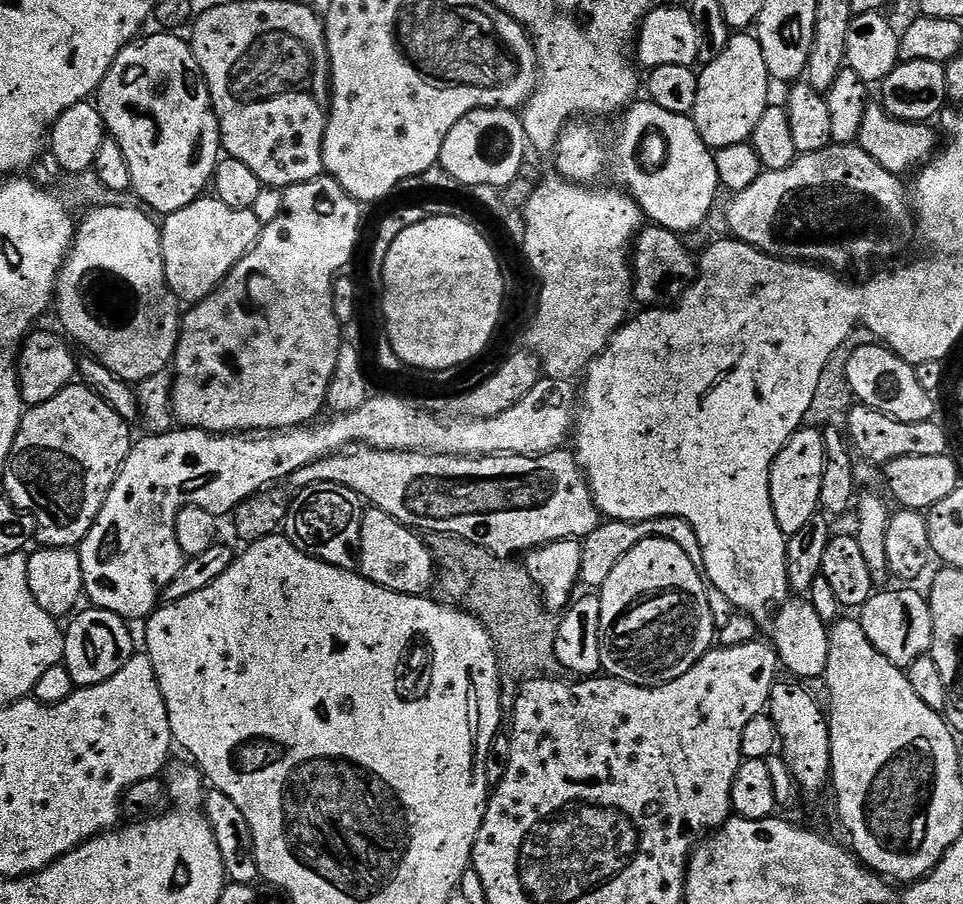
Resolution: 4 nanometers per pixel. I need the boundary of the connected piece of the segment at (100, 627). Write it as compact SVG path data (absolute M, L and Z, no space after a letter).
M95 606L77 611L71 617L72 625L64 632L63 667L68 667L68 676L73 680L76 688L89 688L95 684L106 682L130 662L132 656L137 655L138 648L132 641L129 621L123 620L118 614L110 610L102 610Z

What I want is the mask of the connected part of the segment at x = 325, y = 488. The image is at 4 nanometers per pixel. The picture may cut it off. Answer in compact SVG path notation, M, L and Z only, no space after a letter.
M315 484L291 497L282 532L302 554L354 572L360 563L365 511L365 501L354 490L337 484Z

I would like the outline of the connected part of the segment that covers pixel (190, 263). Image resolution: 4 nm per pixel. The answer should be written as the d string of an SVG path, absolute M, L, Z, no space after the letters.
M201 198L182 210L167 213L160 229L168 289L177 301L188 306L206 299L220 286L230 270L256 245L262 227L258 211L235 209L218 198L208 199Z

